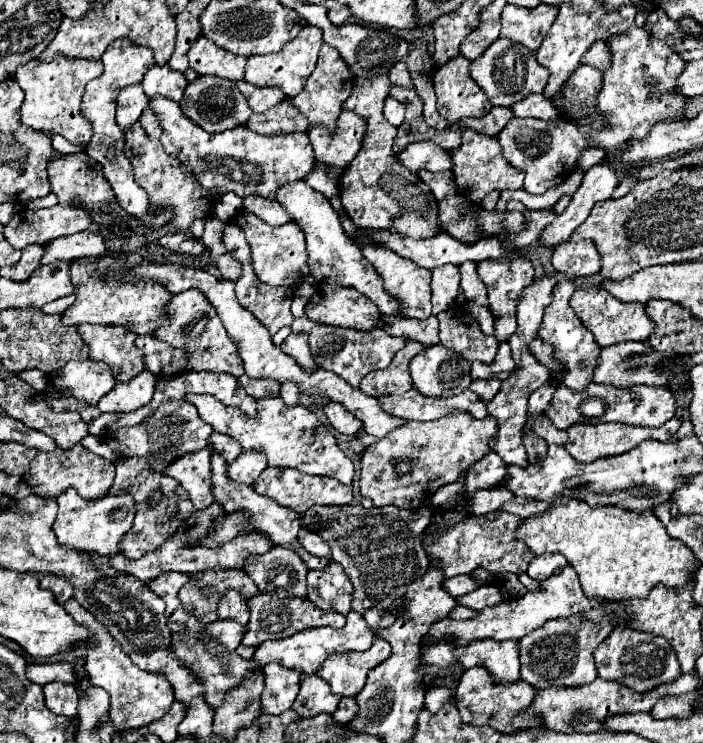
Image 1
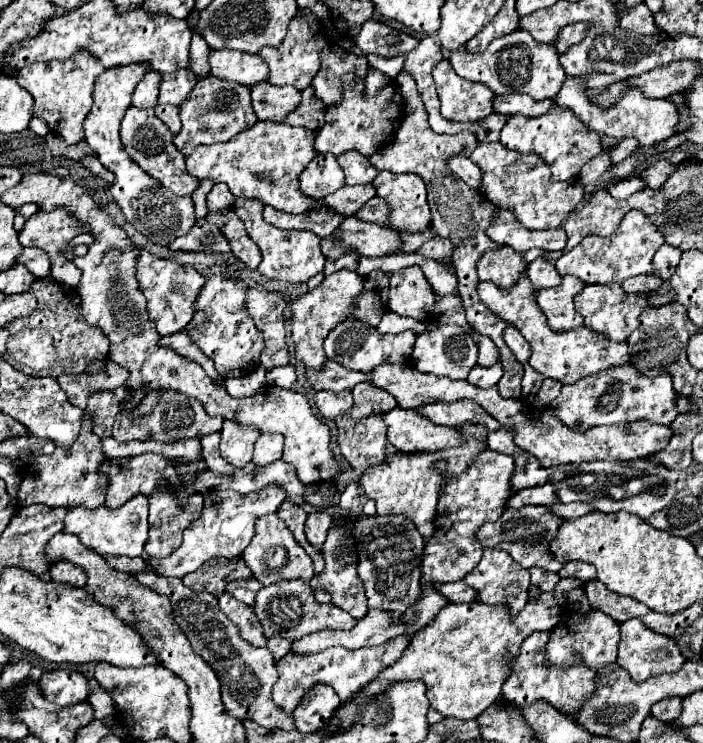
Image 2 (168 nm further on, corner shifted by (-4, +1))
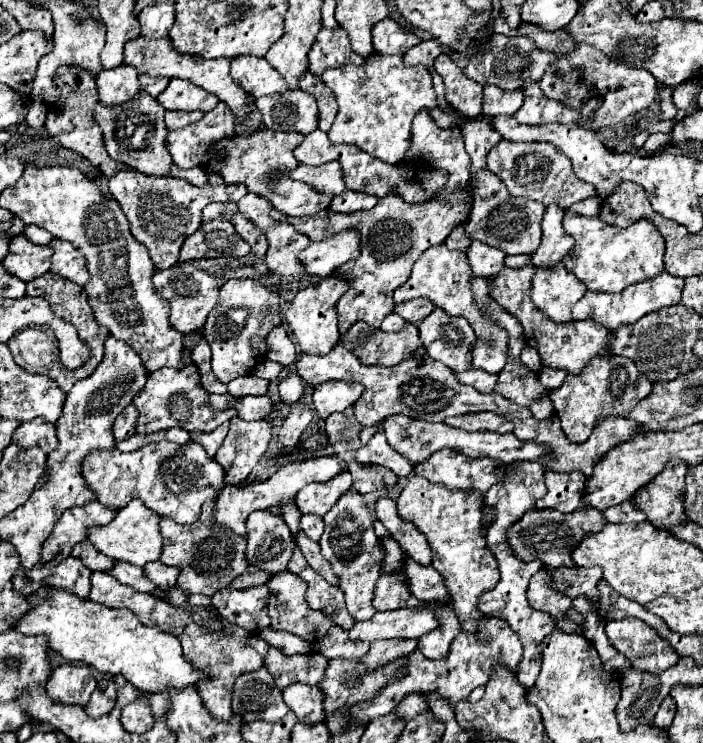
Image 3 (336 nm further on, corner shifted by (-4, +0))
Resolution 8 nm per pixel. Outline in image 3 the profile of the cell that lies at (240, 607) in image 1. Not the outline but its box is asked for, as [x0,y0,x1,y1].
[230,566,270,590]

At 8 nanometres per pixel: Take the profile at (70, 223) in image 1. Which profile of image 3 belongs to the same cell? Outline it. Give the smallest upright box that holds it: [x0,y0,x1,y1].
[50,240,90,286]

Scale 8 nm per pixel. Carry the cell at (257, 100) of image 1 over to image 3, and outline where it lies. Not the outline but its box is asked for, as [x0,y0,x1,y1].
[256,90,318,134]

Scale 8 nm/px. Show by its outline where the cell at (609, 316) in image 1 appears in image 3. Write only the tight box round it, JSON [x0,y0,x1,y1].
[572,272,684,332]

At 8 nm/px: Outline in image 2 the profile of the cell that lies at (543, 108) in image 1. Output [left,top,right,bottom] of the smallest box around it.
[494,95,552,117]

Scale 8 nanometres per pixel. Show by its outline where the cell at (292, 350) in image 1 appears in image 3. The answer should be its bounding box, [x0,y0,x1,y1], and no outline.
[286,276,348,356]

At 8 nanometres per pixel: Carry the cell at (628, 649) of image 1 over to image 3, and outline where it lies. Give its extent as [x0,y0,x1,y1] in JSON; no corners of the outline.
[606,618,678,674]

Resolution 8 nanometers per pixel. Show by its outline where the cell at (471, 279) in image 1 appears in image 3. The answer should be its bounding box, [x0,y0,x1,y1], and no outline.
[490,264,610,372]

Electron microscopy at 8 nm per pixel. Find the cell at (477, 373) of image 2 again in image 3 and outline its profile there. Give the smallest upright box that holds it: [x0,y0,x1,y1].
[454,368,496,392]

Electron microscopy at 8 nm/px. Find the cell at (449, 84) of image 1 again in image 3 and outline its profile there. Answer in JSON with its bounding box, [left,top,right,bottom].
[434,54,482,118]

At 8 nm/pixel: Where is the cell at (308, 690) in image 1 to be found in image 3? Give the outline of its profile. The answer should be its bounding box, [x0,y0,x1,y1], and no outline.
[284,684,324,724]

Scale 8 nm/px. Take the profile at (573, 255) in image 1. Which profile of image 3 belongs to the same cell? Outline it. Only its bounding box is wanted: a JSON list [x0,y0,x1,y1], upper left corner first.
[564,210,664,292]

